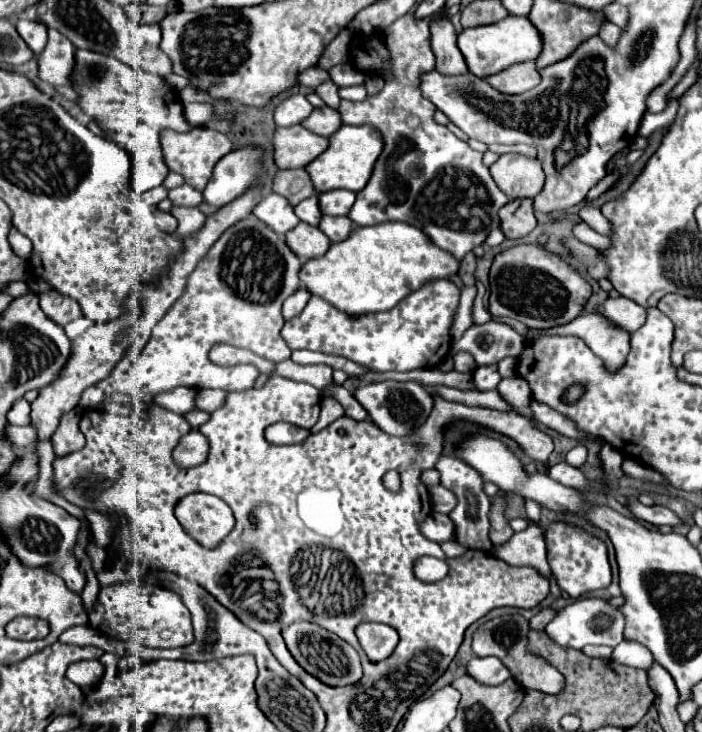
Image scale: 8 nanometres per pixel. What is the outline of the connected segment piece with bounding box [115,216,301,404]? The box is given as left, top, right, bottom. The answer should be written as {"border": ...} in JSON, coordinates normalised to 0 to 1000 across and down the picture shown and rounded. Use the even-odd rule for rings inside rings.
{"border":[[[355,295],[338,306],[332,306],[318,322],[301,336],[298,347],[281,361],[281,366],[266,380],[266,393],[261,404],[238,423],[238,429],[218,445],[215,462],[201,478],[198,489],[189,495],[189,514],[178,527],[170,527],[164,536],[175,536],[189,541],[204,552],[215,552],[215,546],[238,533],[252,527],[266,527],[275,533],[312,530],[318,500],[303,497],[295,484],[298,475],[309,467],[323,467],[340,475],[352,475],[366,486],[375,486],[386,495],[400,495],[415,486],[409,470],[400,462],[400,448],[406,443],[400,432],[400,415],[426,393],[423,372],[429,366],[426,352],[412,342],[406,325],[380,311],[369,298]]]}

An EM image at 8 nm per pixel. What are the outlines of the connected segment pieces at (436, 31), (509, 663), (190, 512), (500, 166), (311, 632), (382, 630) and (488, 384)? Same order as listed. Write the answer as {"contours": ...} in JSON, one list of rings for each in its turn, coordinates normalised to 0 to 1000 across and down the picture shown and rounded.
{"contours":[[[[631,25],[631,27],[623,27],[614,33],[614,66],[623,79],[620,93],[637,104],[651,104],[651,101],[668,98],[665,87],[651,66],[648,49],[651,46],[648,46],[640,25]]],[[[742,839],[702,844],[702,847],[685,852],[677,861],[674,891],[679,896],[705,896],[714,904],[719,904],[719,910],[728,915],[728,923],[745,940],[768,943],[768,945],[776,945],[776,948],[793,948],[802,940],[802,923],[785,907],[779,907],[774,899],[751,891],[751,885],[748,885],[751,883],[751,863],[754,863],[754,852]]],[[[266,675],[249,691],[249,705],[286,746],[306,749],[332,724],[332,699],[309,678]]],[[[739,210],[714,213],[697,232],[711,260],[725,270],[759,270],[776,249],[768,219],[754,219]]],[[[417,850],[412,855],[403,858],[403,874],[415,891],[415,896],[423,902],[423,907],[437,915],[440,921],[446,921],[449,926],[454,926],[457,932],[469,934],[469,937],[494,937],[494,934],[506,934],[514,929],[514,904],[511,904],[511,893],[483,869],[466,863],[463,858],[446,852],[446,850]]],[[[517,850],[506,858],[506,866],[528,904],[543,904],[551,896],[557,896],[557,891],[563,888],[563,883],[568,877],[563,858],[557,858],[551,852]]],[[[697,497],[697,500],[679,500],[674,505],[674,522],[679,533],[702,533],[708,530],[708,525],[714,522],[714,514],[708,511],[708,500]]]]}

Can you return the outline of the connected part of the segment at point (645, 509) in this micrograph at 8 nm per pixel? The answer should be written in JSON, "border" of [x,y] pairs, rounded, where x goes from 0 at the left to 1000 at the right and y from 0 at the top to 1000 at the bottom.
{"border":[[[896,680],[896,691],[893,691],[893,694],[896,694],[896,697],[902,699],[902,705],[907,705],[910,710],[927,713],[927,716],[933,716],[933,719],[944,719],[944,716],[950,716],[950,719],[964,719],[964,716],[973,713],[959,697],[953,697],[953,694],[947,694],[947,691],[916,691],[907,680]]]}

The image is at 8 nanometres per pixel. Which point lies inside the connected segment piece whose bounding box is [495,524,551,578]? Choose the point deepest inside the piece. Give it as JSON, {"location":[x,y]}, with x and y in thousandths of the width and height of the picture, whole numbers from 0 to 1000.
{"location":[751,749]}

